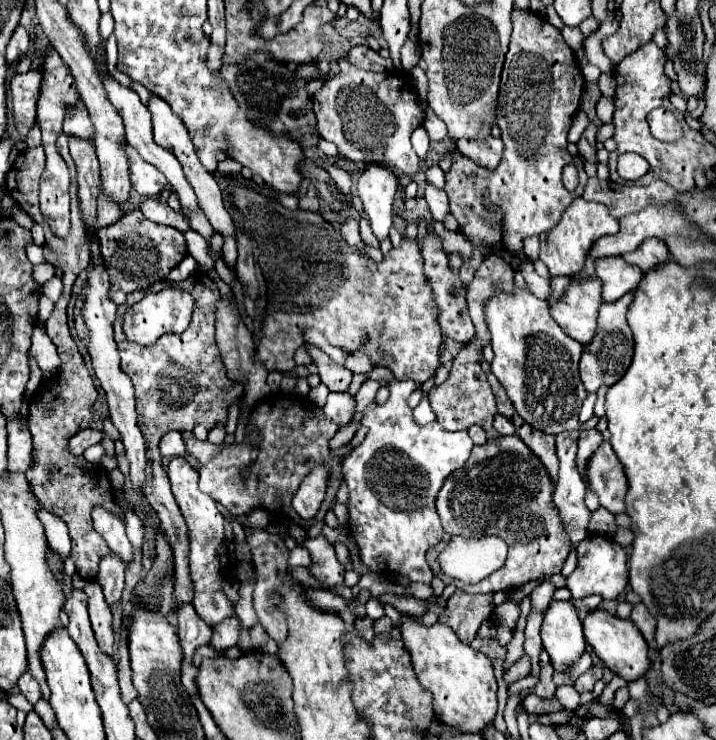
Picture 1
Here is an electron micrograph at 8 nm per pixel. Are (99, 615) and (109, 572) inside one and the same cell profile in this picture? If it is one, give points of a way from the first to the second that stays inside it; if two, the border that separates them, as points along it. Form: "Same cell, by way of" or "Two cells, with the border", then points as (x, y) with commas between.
Two cells, with the border (96, 581), (102, 587), (104, 598), (109, 602), (109, 605), (111, 605)

